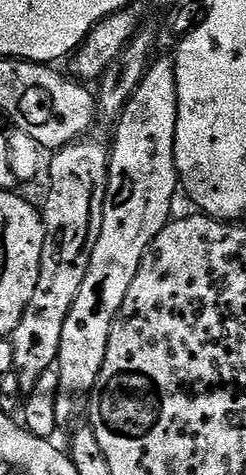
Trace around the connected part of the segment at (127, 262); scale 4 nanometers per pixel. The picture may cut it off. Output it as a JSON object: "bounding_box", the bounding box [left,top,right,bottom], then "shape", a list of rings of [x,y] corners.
{"bounding_box":[55,58,179,426],"shape":[[[157,58],[150,63],[115,124],[117,137],[111,143],[109,177],[105,179],[105,195],[87,274],[83,274],[79,294],[71,302],[71,314],[63,322],[63,338],[59,338],[55,367],[61,391],[55,402],[55,418],[61,426],[72,425],[78,419],[77,400],[73,396],[85,398],[92,392],[99,370],[103,370],[111,326],[123,306],[123,298],[127,298],[127,289],[139,272],[145,251],[171,219],[169,203],[173,200],[173,191],[179,188],[175,162],[177,83],[172,59]]]}

